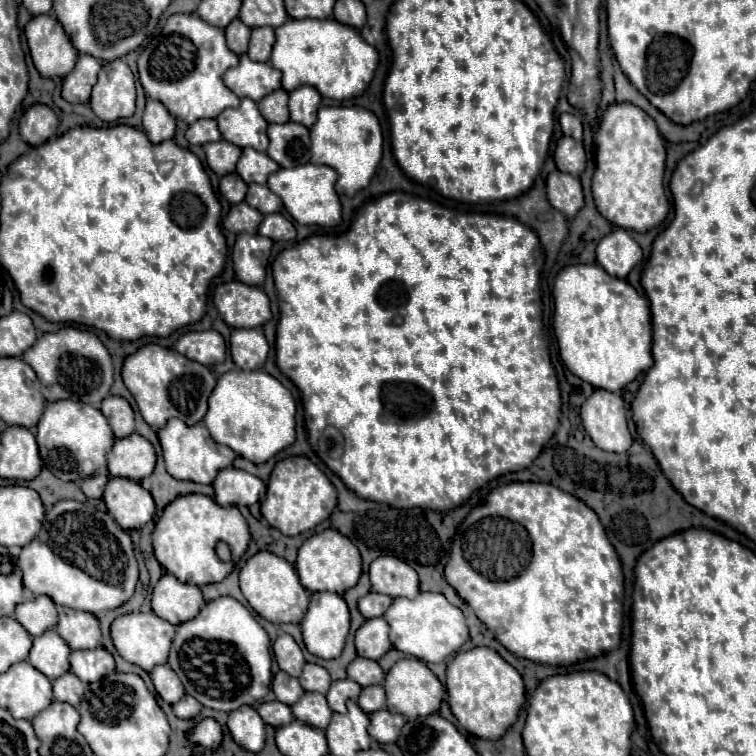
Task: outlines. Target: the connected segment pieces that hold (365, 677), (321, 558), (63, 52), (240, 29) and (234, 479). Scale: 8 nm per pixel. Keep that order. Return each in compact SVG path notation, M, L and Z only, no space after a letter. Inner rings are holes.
M355 658L349 666L347 666L347 676L351 680L355 680L361 686L371 686L371 684L383 684L383 670L379 666L379 662L375 660L365 660L365 658Z
M327 528L303 542L303 546L299 548L295 568L301 584L309 592L327 590L327 592L343 594L345 590L353 588L361 576L361 554L359 554L359 548L347 536L343 536L333 528Z
M51 14L33 16L25 26L35 68L45 78L63 78L73 70L79 52L73 48L61 22Z
M239 18L233 20L233 24L229 24L229 28L225 28L225 36L227 36L229 48L231 48L235 54L245 54L245 52L247 52L251 28L245 26Z
M237 468L221 470L213 482L213 488L215 488L215 500L221 506L231 504L251 506L267 496L267 486L263 480Z

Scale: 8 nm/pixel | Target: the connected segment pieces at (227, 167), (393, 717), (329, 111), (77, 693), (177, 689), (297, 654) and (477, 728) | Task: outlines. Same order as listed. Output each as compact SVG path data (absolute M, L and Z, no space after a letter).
M227 140L211 142L205 144L205 154L207 154L207 164L217 176L225 176L235 172L235 164L241 156L241 148L235 144L229 144Z
M377 710L369 714L371 724L369 724L369 734L377 742L395 742L399 738L399 732L405 724L405 716L393 714L389 710Z
M323 106L319 108L319 118L311 128L311 164L325 164L331 166L339 178L337 178L337 192L341 196L355 196L359 190L367 188L371 182L371 176L375 174L379 162L381 162L381 146L383 146L383 134L377 116L371 110L365 110L361 106Z
M65 672L65 676L59 676L53 680L53 696L61 702L69 702L71 706L79 706L81 696L85 692L85 684L73 676L73 672Z
M161 664L161 666L153 668L151 680L155 684L157 694L169 704L175 704L185 694L185 688L183 688L179 676L169 668L169 664Z
M281 634L273 644L273 652L275 652L275 660L283 672L287 672L291 676L301 674L305 660L303 660L303 652L297 646L297 642L293 640L293 636Z
M487 646L459 652L447 666L447 702L459 724L475 736L497 740L517 720L525 702L525 684L517 668Z

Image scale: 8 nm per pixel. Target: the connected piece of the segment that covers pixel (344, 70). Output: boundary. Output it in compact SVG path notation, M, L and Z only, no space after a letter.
M289 18L283 26L275 28L277 42L271 52L271 64L283 72L281 86L291 92L299 86L313 86L321 96L331 100L351 100L365 92L369 82L373 80L375 68L379 64L379 52L375 46L365 42L365 38L359 34L357 28L349 28L347 24L341 24L339 20L325 18L325 20L293 20Z

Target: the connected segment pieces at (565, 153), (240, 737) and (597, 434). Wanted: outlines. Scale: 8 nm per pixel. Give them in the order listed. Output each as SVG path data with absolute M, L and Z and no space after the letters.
M563 136L555 146L555 164L561 172L577 176L585 170L585 148L581 142Z
M253 706L237 708L227 720L229 734L249 752L259 752L265 742L265 722Z
M597 388L581 406L581 422L601 450L627 452L633 444L623 398L615 392Z

